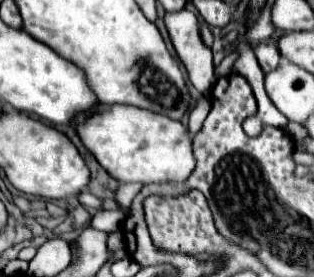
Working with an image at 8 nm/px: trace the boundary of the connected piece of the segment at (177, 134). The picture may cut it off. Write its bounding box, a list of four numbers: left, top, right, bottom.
[76,105,196,183]

